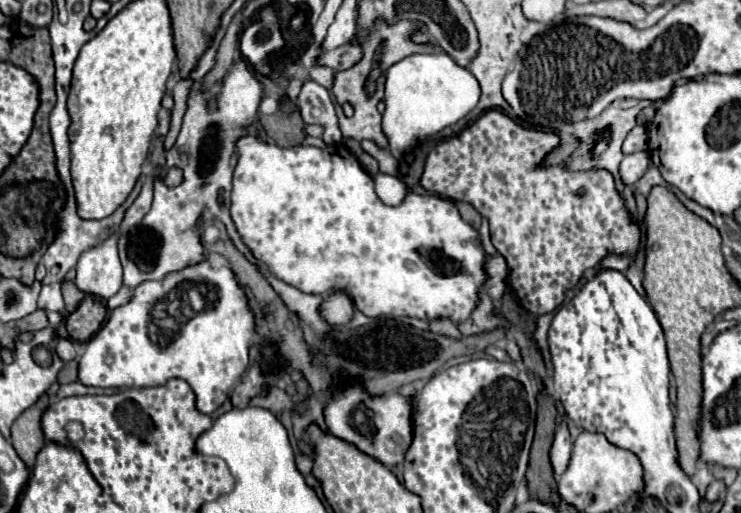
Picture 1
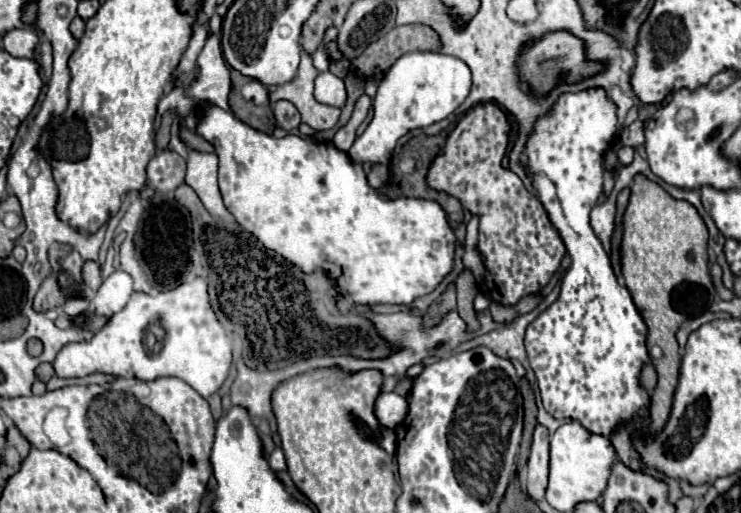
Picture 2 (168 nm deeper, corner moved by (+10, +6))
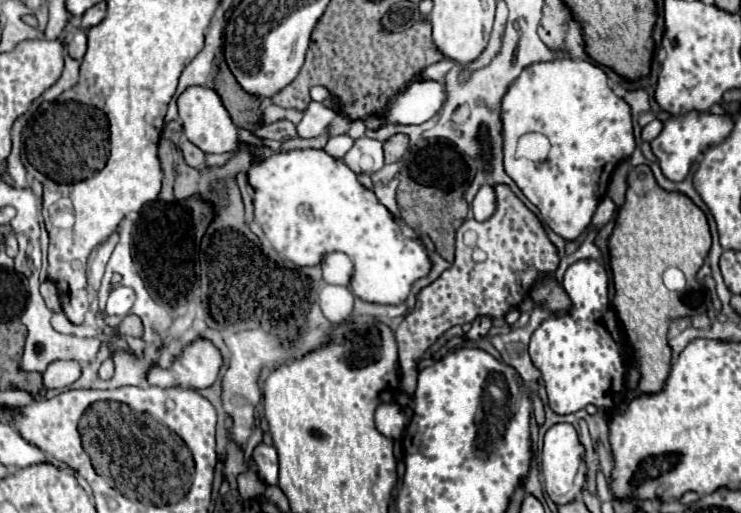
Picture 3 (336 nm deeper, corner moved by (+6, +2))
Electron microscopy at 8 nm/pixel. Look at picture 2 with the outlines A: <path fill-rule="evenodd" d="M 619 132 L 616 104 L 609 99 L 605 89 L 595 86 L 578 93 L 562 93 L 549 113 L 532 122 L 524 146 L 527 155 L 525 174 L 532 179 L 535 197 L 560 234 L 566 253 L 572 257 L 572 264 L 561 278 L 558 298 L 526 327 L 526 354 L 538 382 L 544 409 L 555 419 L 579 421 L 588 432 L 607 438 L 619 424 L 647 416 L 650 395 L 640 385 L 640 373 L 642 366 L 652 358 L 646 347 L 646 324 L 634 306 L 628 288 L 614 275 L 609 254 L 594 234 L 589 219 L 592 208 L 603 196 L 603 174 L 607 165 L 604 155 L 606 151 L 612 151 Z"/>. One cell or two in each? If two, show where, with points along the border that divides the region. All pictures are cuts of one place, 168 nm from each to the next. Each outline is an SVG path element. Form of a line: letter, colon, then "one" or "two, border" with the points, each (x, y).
A: one

